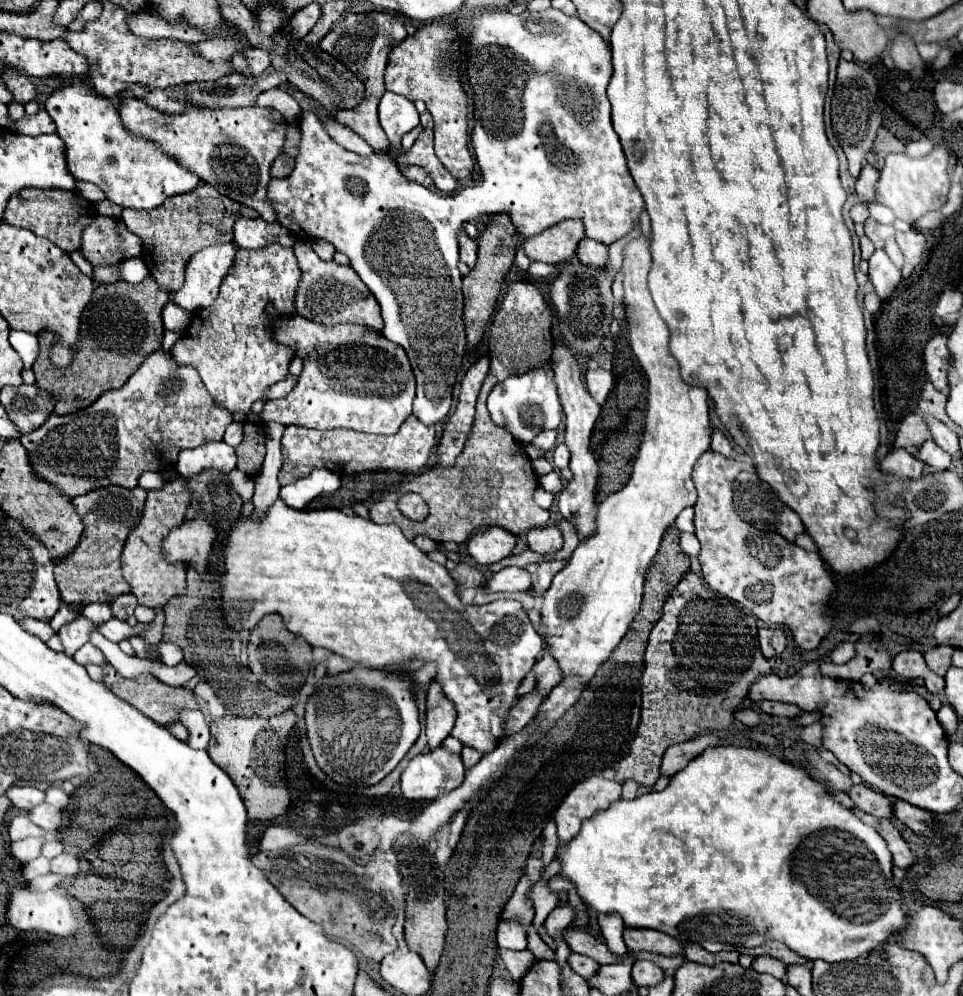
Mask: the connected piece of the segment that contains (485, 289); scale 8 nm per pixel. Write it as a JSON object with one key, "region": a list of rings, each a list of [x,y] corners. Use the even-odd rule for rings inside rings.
{"region":[[[496,213],[490,217],[488,227],[484,233],[478,237],[478,261],[474,269],[462,279],[462,291],[464,291],[464,325],[466,325],[466,337],[468,337],[468,347],[474,347],[484,333],[484,327],[496,307],[504,277],[508,269],[514,263],[514,255],[520,243],[520,233],[516,231],[514,223],[510,221],[508,213]]]}

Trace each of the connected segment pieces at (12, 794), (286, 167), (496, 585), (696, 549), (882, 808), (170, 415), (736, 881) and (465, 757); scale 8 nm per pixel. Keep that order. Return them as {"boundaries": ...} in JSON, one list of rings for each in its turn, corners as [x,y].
{"boundaries":[[[[10,787],[6,791],[6,797],[12,801],[14,807],[22,811],[30,811],[32,807],[40,805],[44,801],[44,791],[36,787]]],[[[280,153],[274,163],[272,163],[272,169],[270,169],[270,175],[272,177],[286,177],[290,175],[290,171],[294,169],[294,157],[286,155],[286,153]]],[[[504,567],[484,583],[484,589],[488,593],[494,593],[494,591],[528,591],[530,587],[532,587],[532,577],[528,575],[526,569],[520,569],[520,567]]],[[[682,533],[680,535],[680,547],[682,547],[682,551],[688,557],[694,557],[694,555],[700,553],[700,543],[698,543],[698,539],[696,539],[694,533]]],[[[854,785],[848,793],[852,797],[852,801],[856,803],[858,809],[874,815],[874,817],[884,817],[884,819],[892,819],[892,799],[874,791],[868,785]]],[[[158,349],[136,369],[128,383],[120,389],[110,389],[98,397],[90,407],[72,415],[50,415],[36,431],[20,437],[20,443],[28,449],[28,457],[36,475],[60,487],[62,495],[74,499],[92,489],[118,485],[132,489],[146,471],[162,471],[174,467],[180,451],[200,447],[208,441],[222,441],[226,427],[234,421],[232,413],[218,405],[204,387],[198,371],[192,365],[178,365],[170,353]]],[[[736,745],[708,747],[696,759],[692,759],[682,771],[678,771],[668,787],[658,793],[646,793],[632,801],[618,799],[610,809],[600,811],[596,817],[584,821],[580,833],[560,849],[562,857],[562,877],[574,881],[580,899],[592,907],[598,915],[602,913],[620,913],[626,927],[648,927],[660,929],[662,933],[678,939],[680,943],[694,941],[710,953],[736,949],[736,947],[756,947],[760,939],[776,939],[786,943],[792,951],[806,959],[824,959],[824,961],[848,961],[856,957],[868,957],[874,951],[880,951],[890,937],[904,931],[908,923],[908,913],[904,909],[904,897],[894,883],[892,875],[892,853],[888,851],[884,839],[868,825],[864,825],[850,809],[840,805],[828,787],[812,779],[802,767],[790,765],[770,751],[748,749]]],[[[464,747],[464,749],[462,749],[462,761],[464,761],[466,769],[474,767],[482,757],[484,757],[484,753],[480,753],[480,751],[472,749],[472,747]]]]}

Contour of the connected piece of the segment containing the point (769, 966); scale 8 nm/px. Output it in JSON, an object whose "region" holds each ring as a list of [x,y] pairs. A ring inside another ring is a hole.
{"region":[[[756,957],[752,963],[752,969],[760,971],[760,973],[770,973],[778,979],[784,979],[784,975],[786,975],[786,965],[772,957]]]}

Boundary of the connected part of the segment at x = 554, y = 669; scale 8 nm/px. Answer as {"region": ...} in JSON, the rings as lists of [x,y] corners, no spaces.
{"region":[[[544,653],[544,657],[534,665],[534,677],[536,677],[536,689],[542,695],[548,695],[552,691],[552,687],[556,687],[556,683],[560,683],[562,673],[560,667],[554,663],[554,659]]]}

